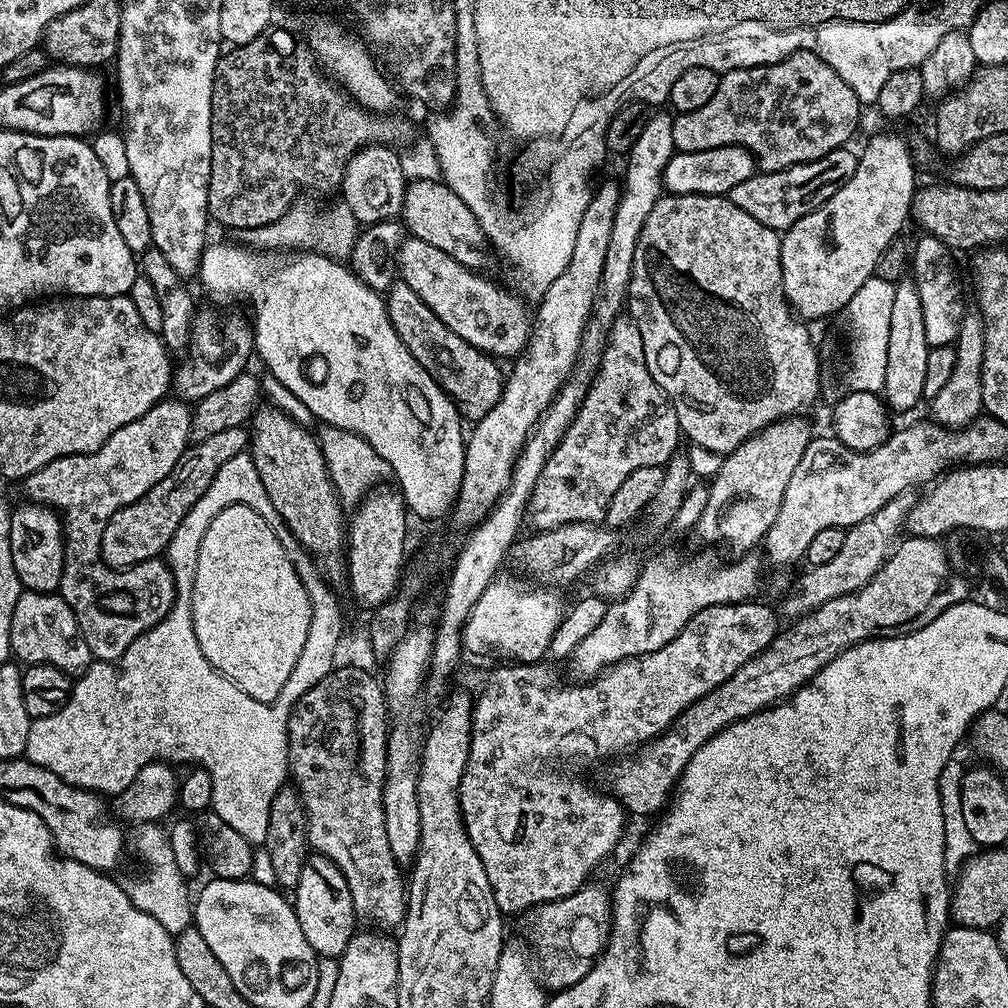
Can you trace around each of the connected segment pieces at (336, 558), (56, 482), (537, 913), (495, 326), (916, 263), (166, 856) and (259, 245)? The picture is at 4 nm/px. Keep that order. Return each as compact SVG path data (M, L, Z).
M261 406L256 409L250 421L250 453L258 470L258 477L262 480L262 485L266 486L266 494L284 519L286 527L292 532L293 538L312 557L326 581L343 581L346 576L346 512L344 516L345 509L328 473L320 441L308 431L305 425L292 420L279 408Z
M165 398L156 404L142 418L122 426L96 452L87 452L81 456L63 456L46 466L42 470L34 470L34 474L25 476L22 487L29 501L34 504L45 504L57 513L64 525L64 569L58 595L70 606L74 618L80 627L82 638L86 638L86 646L90 646L93 657L97 661L117 661L125 650L134 642L134 638L150 630L172 609L176 600L174 574L167 570L160 570L153 576L140 576L139 567L111 568L102 558L102 530L106 530L106 522L114 518L114 514L122 506L130 506L150 486L162 482L170 470L182 458L182 454L190 446L192 435L192 408L179 398Z
M585 883L574 894L566 898L558 898L554 902L537 904L534 908L529 908L523 913L524 928L528 931L528 936L532 939L531 955L534 957L535 967L538 969L539 979L545 989L558 993L563 988L574 986L596 965L603 952L605 944L608 943L608 935L612 933L612 897L609 889L604 889L600 884Z
M409 235L401 242L396 255L396 267L402 283L410 286L410 290L414 290L414 294L418 294L418 298L422 298L422 302L426 302L426 306L430 306L430 310L434 310L434 314L438 314L438 318L442 318L442 322L446 322L446 326L458 334L458 338L470 342L470 346L479 352L493 358L515 358L527 347L534 324L530 319L530 308L527 308L529 305L515 291L507 292L499 288L494 281L487 280L484 274L462 266L462 262L454 262L450 254L438 250L438 246L430 246L430 242L422 242L422 238L414 235Z
M927 234L919 237L916 248L910 254L910 278L918 286L918 295L922 301L923 325L926 330L926 342L930 348L955 345L958 330L966 311L964 292L960 289L960 276L956 273L956 260L953 249L944 245L938 238Z
M137 820L127 829L127 847L131 851L133 848L144 859L145 872L126 884L126 891L138 910L150 914L154 922L162 922L165 930L175 934L193 927L194 900L191 895L188 897L189 881L174 862L174 850L170 850L170 838L164 826L155 820Z
M340 198L336 200L332 212L322 214L316 209L312 201L303 200L297 200L293 203L282 219L261 228L247 229L243 233L243 243L256 250L268 250L264 248L296 248L292 250L328 256L332 259L347 259L351 255L354 242L360 233L360 225L354 218L350 206L347 206L344 200Z

